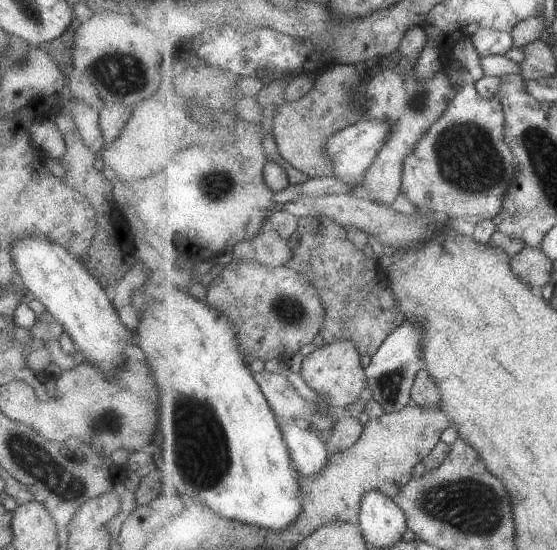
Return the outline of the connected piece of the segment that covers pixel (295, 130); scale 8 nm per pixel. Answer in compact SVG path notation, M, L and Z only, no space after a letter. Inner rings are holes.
M337 65L337 67L331 67L329 71L321 73L317 77L317 81L315 81L314 89L309 91L301 100L293 102L285 101L285 103L276 107L273 111L273 129L271 135L274 136L277 151L293 168L300 170L308 178L331 177L332 164L326 153L326 146L329 139L339 131L357 124L366 117L363 98L356 99L361 100L359 110L353 104L353 97L357 95L357 85L359 85L359 73L357 73L354 65Z

